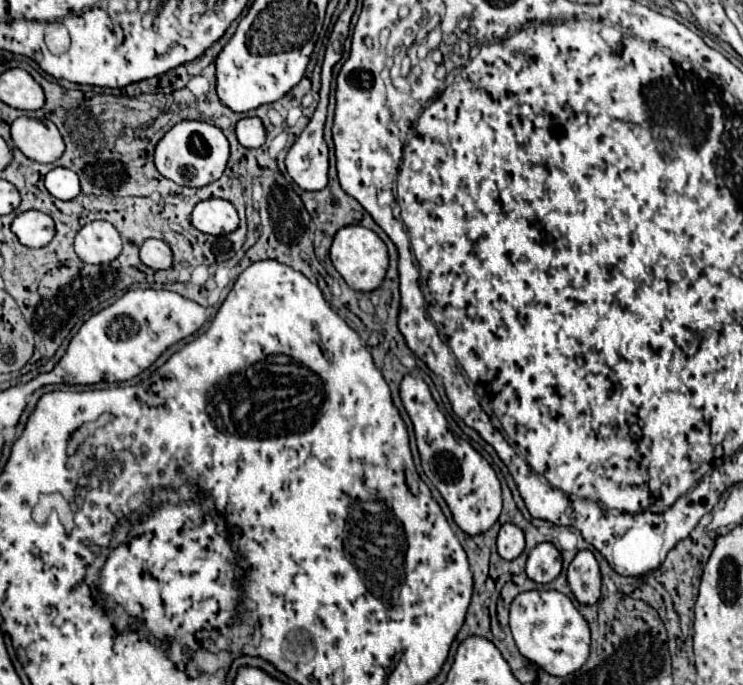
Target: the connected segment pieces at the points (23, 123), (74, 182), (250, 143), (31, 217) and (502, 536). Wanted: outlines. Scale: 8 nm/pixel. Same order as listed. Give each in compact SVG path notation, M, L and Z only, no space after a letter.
M17 117L11 125L11 139L23 155L39 163L53 163L65 151L65 143L51 121L45 123L31 117Z
M65 167L51 169L45 177L45 187L53 197L57 197L61 201L69 201L69 199L77 197L81 191L77 173L73 173L71 169L65 169Z
M247 117L237 123L237 139L243 147L261 147L265 143L265 127L261 119Z
M41 211L19 213L11 223L11 231L25 247L43 247L53 239L55 233L51 217Z
M503 525L499 535L497 535L497 551L505 561L513 561L523 553L525 547L525 537L523 531L517 525Z

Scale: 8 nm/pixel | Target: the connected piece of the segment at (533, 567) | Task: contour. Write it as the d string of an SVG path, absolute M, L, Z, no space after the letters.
M539 543L527 559L527 577L535 583L551 583L561 573L561 555L551 543Z

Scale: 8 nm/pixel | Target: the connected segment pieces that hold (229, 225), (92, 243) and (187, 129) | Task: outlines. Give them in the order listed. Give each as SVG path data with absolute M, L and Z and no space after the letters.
M225 199L199 201L191 213L191 223L195 229L207 235L225 235L237 229L239 217L235 207Z
M107 221L87 223L75 237L75 253L83 263L111 263L121 253L121 237Z
M181 121L173 125L159 145L155 147L155 167L157 171L185 187L205 187L219 179L225 171L229 159L229 141L223 131L205 121Z

